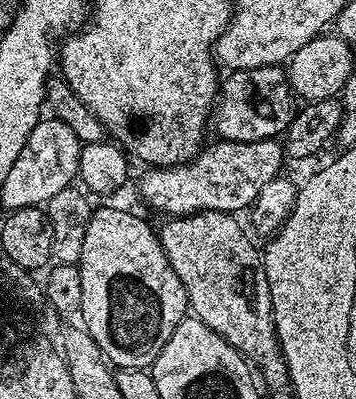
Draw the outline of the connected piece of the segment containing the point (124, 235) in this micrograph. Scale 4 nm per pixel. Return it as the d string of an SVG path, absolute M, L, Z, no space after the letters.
M102 207L98 211L97 208L88 221L84 249L76 266L84 289L80 312L80 318L86 322L84 331L91 335L115 368L153 368L160 349L164 349L178 322L188 315L186 290L180 285L180 277L176 277L176 269L172 269L164 253L159 232L155 228L153 231L140 216L130 211L121 211L118 207Z

